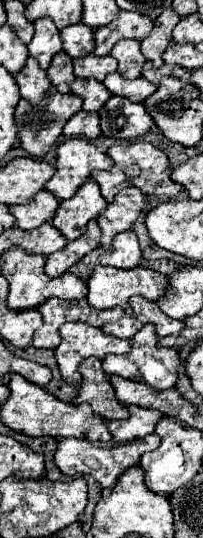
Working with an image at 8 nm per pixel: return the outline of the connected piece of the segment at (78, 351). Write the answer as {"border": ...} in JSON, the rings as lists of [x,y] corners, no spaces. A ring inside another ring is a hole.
{"border":[[[63,323],[61,329],[59,329],[59,335],[61,335],[61,343],[55,349],[55,359],[57,359],[57,365],[59,365],[61,377],[67,383],[81,383],[81,375],[79,375],[77,369],[79,369],[79,363],[83,359],[87,359],[87,357],[103,359],[109,353],[127,353],[131,349],[127,339],[117,339],[117,337],[111,337],[111,335],[103,335],[103,331],[99,331],[97,327],[89,327],[87,323]]]}

